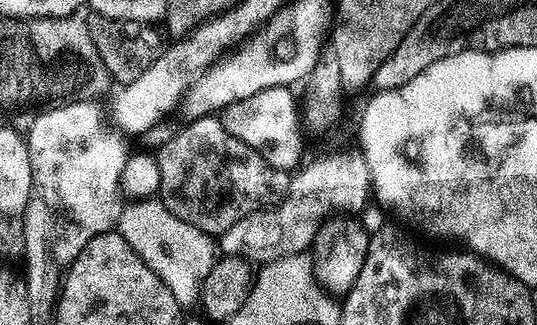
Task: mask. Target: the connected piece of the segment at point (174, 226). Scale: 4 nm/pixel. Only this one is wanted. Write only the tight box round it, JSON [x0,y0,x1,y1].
[119,199,219,297]

